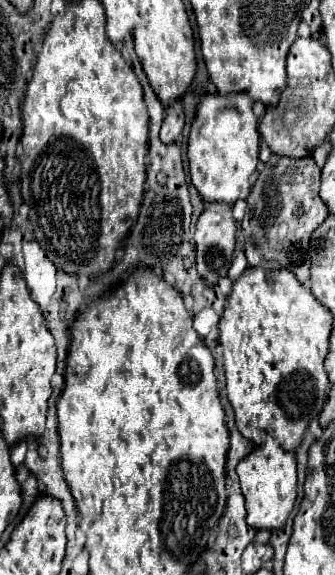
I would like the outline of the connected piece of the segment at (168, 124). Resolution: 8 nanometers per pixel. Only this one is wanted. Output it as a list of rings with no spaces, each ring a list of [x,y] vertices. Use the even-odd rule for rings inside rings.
[[[173,102],[167,108],[165,122],[161,126],[161,142],[173,144],[181,136],[183,126],[185,126],[185,114],[183,114],[183,108],[181,108],[181,102]]]

